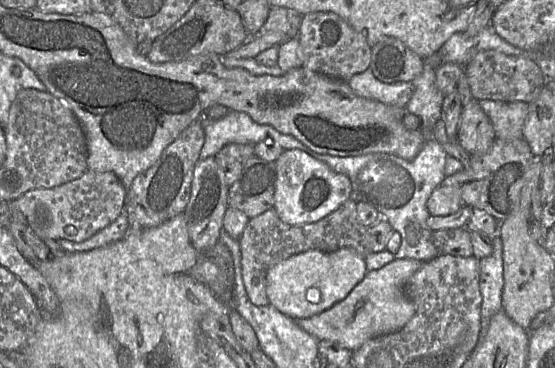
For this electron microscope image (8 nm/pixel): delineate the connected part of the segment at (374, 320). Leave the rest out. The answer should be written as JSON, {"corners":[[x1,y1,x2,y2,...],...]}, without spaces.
{"corners":[[395,259,380,269,368,271,363,280,331,308,309,318,294,320,319,341,334,341,355,350,369,339,400,330,414,316,415,305,405,295,404,287,422,264,418,259]]}

